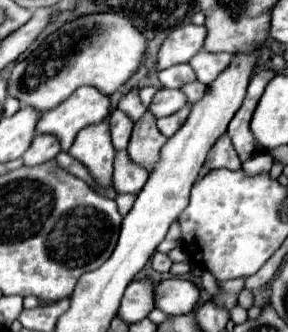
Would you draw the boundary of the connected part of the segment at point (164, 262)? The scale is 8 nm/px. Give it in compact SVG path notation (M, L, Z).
M156 252L150 262L152 262L152 268L154 268L156 272L168 272L170 266L172 266L172 260L170 260L166 254L162 254L162 252Z

